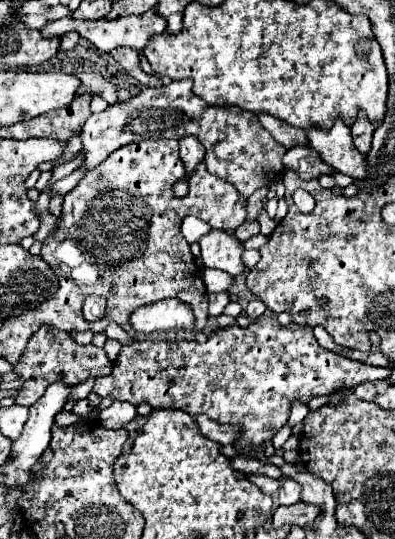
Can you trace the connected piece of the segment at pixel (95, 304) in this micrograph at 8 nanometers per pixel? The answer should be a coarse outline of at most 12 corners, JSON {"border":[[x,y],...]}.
{"border":[[88,298],[90,316],[86,320],[94,322],[104,316],[102,298]]}

